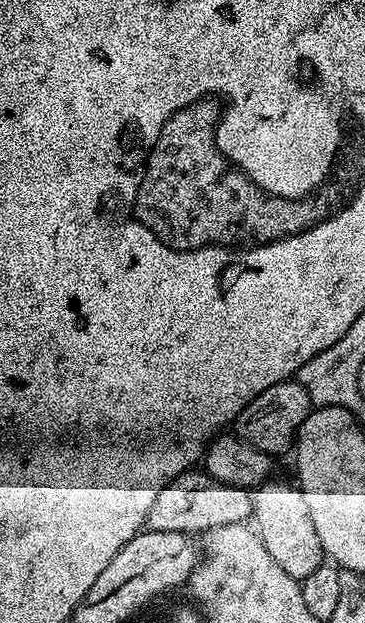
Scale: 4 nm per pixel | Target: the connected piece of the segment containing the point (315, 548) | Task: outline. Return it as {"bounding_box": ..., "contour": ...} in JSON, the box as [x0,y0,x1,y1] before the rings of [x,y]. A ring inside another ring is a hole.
{"bounding_box":[253,481,325,580],"contour":[[[268,481],[260,483],[253,491],[253,526],[258,531],[269,557],[289,573],[289,577],[303,580],[313,573],[325,561],[321,537],[309,518],[309,508],[305,506],[305,497],[298,486]]]}

